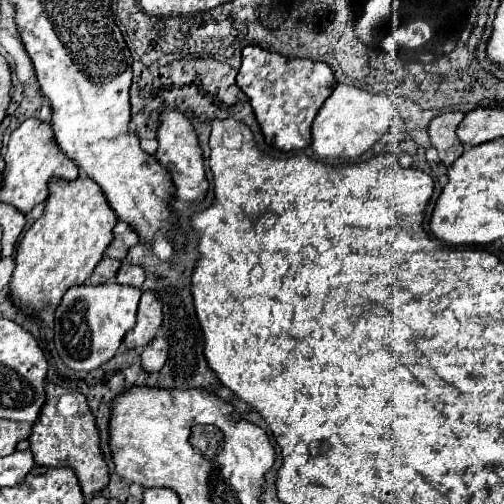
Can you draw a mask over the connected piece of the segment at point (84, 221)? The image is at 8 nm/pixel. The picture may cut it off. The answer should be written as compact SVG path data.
M53 177L49 187L45 215L31 225L19 243L17 267L9 283L11 297L19 301L19 309L25 313L39 313L45 305L57 307L69 287L83 285L113 241L113 227L117 225L115 211L93 179L61 181Z

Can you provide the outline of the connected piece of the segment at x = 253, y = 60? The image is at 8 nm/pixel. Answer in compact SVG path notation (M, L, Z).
M245 47L243 63L237 73L237 85L249 97L265 141L277 149L293 151L311 145L311 123L333 93L337 81L327 63L311 59L289 59L261 47Z

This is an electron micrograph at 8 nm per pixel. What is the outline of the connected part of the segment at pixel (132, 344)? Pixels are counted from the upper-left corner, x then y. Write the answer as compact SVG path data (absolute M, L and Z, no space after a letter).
M143 291L141 301L139 301L139 311L137 311L137 323L135 327L125 335L125 347L141 351L149 341L153 341L161 321L163 305L155 297L153 291Z

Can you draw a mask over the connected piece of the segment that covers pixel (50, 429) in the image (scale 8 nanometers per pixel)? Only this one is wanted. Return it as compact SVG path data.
M47 383L47 403L41 411L39 421L33 425L31 453L35 465L43 467L71 467L81 483L85 497L95 497L109 483L107 463L99 449L99 431L95 427L95 417L87 407L87 399L78 391Z

